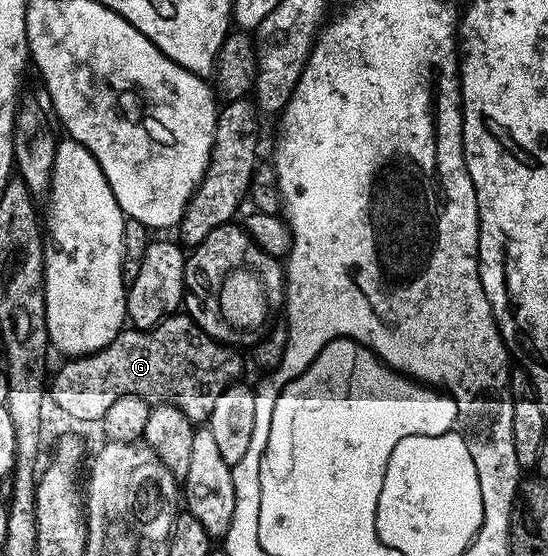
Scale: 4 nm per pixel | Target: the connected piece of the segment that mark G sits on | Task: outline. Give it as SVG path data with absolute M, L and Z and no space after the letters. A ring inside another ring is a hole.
M176 313L168 315L163 322L157 324L156 327L150 329L124 329L120 331L118 337L109 345L105 345L105 349L94 351L92 355L80 355L78 357L71 357L66 360L67 364L60 369L59 372L54 372L53 378L49 383L49 399L56 403L65 414L71 419L76 419L79 423L95 423L98 424L105 417L105 409L109 409L109 405L113 405L113 401L117 401L117 397L122 395L141 395L148 401L166 401L172 403L177 409L181 409L181 413L185 413L185 417L189 417L191 422L196 425L203 425L211 418L211 410L217 401L217 397L224 391L225 388L230 387L232 383L240 378L239 375L243 371L243 363L239 360L239 355L228 344L219 342L218 339L206 335L200 327L198 327L186 313Z

